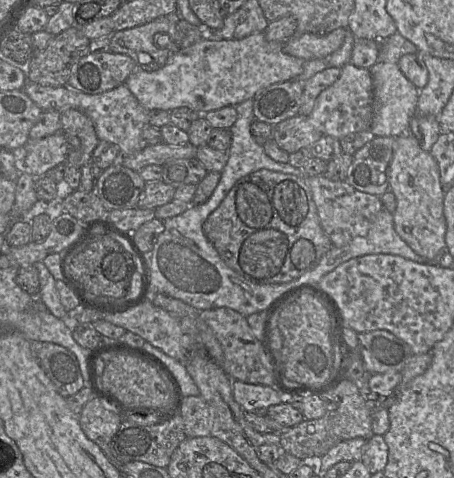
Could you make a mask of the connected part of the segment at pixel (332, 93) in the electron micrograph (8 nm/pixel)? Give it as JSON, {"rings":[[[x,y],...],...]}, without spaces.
{"rings":[[[351,62],[344,64],[339,78],[317,97],[310,118],[324,135],[338,140],[351,133],[369,131],[373,120],[373,79],[370,70],[358,68]]]}

